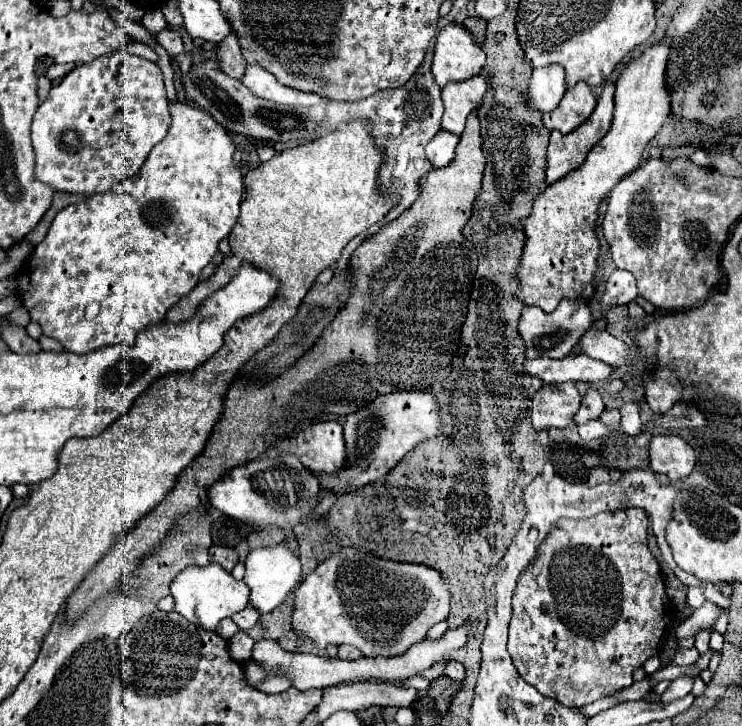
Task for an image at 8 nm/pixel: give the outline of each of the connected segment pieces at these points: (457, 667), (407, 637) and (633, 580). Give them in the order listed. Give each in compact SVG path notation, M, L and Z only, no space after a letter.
M448 661L446 663L446 675L454 681L464 681L466 677L466 671L464 671L464 665L458 663L458 661Z
M344 547L338 555L326 559L312 571L294 591L294 615L292 629L308 635L316 647L326 645L352 645L362 651L364 657L396 657L404 655L414 643L422 641L432 625L444 621L450 613L450 585L440 575L440 571L410 565L410 563L394 563L386 559L372 557L360 549Z
M630 507L630 509L622 509L622 511L614 511L614 513L598 513L588 519L560 519L552 525L548 537L538 547L532 563L518 577L514 597L512 597L514 611L512 611L510 631L508 631L508 653L512 657L514 667L518 669L520 677L528 685L536 687L542 695L552 697L566 707L582 707L582 705L594 703L594 701L606 697L608 693L630 687L634 683L634 679L632 679L634 671L644 667L644 663L650 657L658 655L658 645L674 615L670 609L670 601L666 595L666 587L664 587L664 579L662 579L662 573L658 567L658 561L648 551L648 525L650 525L650 521L648 521L646 511L638 509L638 507Z

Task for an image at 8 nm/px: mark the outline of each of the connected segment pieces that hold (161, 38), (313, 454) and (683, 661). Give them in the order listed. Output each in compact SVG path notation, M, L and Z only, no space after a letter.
M164 29L156 35L156 41L168 51L170 57L176 57L176 55L182 55L184 53L184 45L182 45L182 37L178 31L174 29Z
M336 421L316 423L292 437L296 455L314 473L340 473L348 465L342 425Z
M692 647L692 649L678 649L676 657L674 657L674 663L676 665L682 665L682 667L688 667L688 665L694 665L698 661L700 653Z

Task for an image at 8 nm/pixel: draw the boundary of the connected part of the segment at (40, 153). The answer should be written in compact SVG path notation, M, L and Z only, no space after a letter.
M118 51L114 55L102 55L90 63L78 65L74 67L58 85L54 85L48 93L48 97L44 99L44 103L40 103L36 115L34 115L34 123L32 123L32 145L34 145L34 153L36 153L36 179L48 187L52 187L54 191L64 191L64 193L80 193L80 195L96 195L96 193L106 193L108 189L112 189L116 183L120 183L126 177L132 177L140 171L140 167L144 165L150 149L162 141L166 137L166 131L170 127L170 111L168 111L168 99L166 99L166 89L164 89L164 79L162 79L162 71L156 63L130 55L126 51Z

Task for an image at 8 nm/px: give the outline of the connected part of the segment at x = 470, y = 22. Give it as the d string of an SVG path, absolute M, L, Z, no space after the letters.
M470 17L470 19L464 21L464 27L474 35L478 45L484 43L484 39L486 39L486 21L482 21L478 17Z

